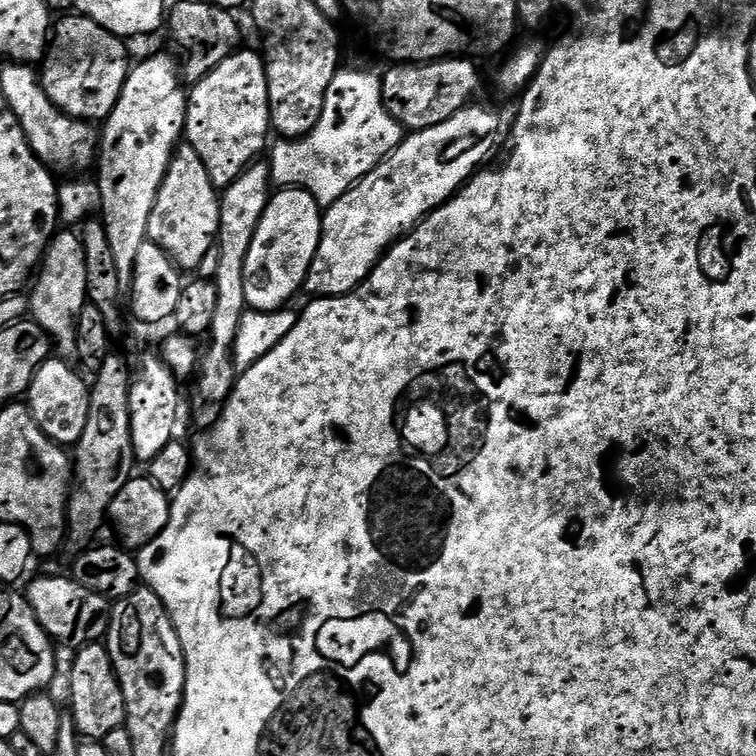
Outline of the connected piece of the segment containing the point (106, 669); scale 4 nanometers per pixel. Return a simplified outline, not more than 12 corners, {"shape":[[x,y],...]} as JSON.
{"shape":[[103,643],[73,656],[70,715],[81,737],[124,727],[122,686]]}

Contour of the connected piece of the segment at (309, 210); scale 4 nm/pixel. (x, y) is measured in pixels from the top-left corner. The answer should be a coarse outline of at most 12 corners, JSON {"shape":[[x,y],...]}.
{"shape":[[280,188],[246,254],[246,302],[275,312],[314,262],[322,209]]}

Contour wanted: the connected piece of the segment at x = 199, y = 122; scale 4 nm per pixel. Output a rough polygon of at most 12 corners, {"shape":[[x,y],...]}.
{"shape":[[237,50],[191,85],[186,142],[228,188],[270,144],[268,66]]}

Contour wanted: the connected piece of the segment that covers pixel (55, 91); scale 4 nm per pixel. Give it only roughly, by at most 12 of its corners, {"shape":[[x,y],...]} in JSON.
{"shape":[[89,16],[55,21],[42,83],[100,122],[130,71],[125,41]]}

